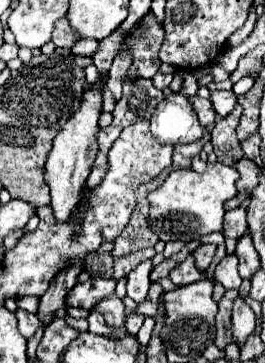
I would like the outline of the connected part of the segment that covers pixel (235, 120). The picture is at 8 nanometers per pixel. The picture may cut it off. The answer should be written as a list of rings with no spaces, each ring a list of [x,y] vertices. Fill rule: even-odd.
[[[237,102],[233,112],[229,116],[225,116],[223,120],[217,120],[213,130],[211,130],[213,152],[217,154],[217,160],[225,166],[235,166],[243,158],[241,144],[235,136],[235,128],[239,124],[241,112],[243,112],[243,106]]]

